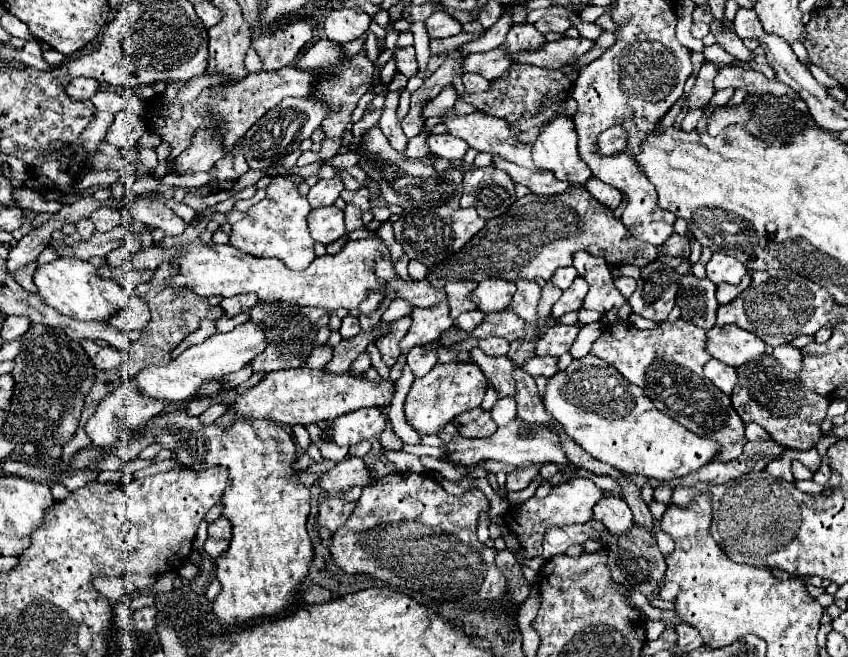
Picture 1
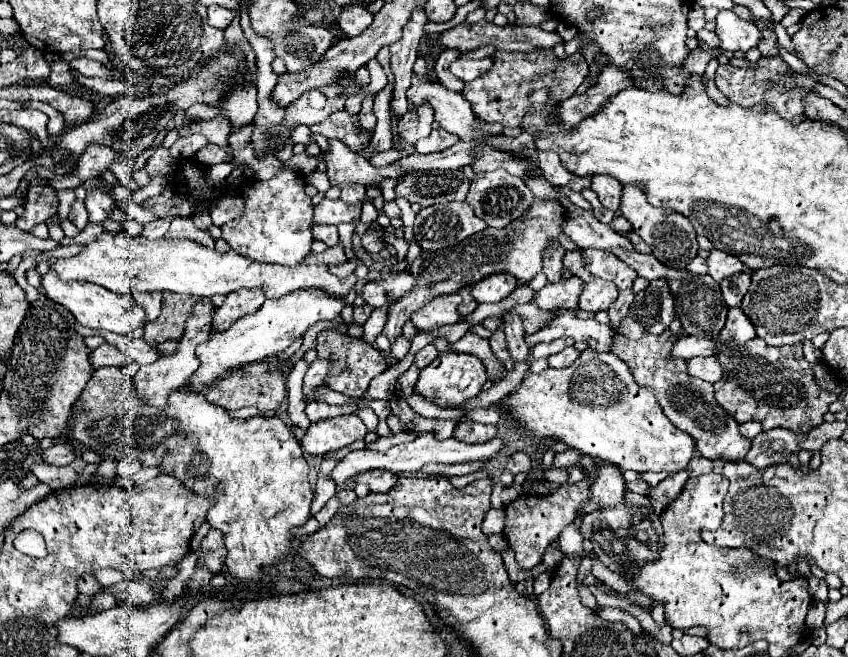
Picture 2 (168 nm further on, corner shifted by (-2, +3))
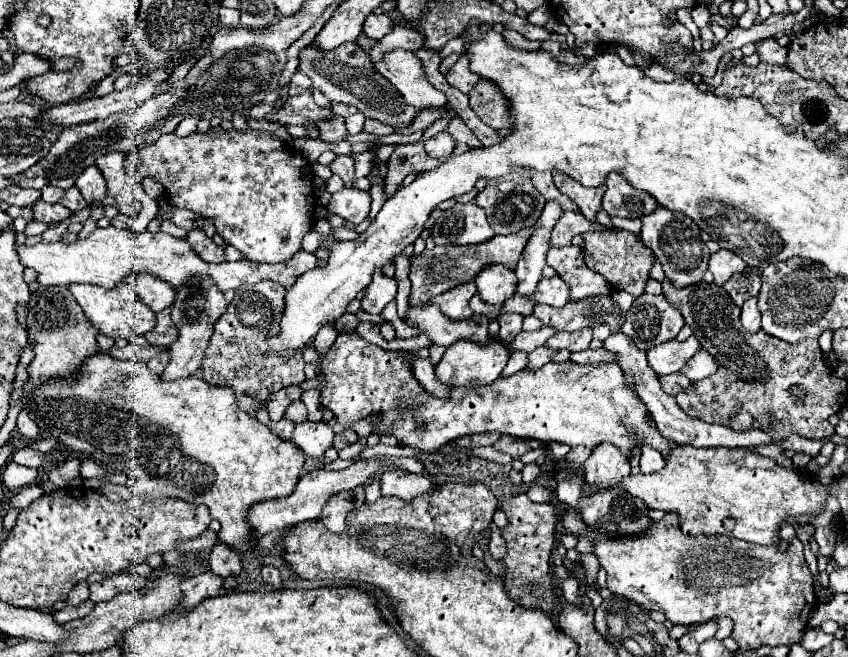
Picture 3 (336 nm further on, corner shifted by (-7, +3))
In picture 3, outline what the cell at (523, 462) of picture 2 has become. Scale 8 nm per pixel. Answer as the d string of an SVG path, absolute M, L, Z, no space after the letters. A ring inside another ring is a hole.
M501 435L501 439L493 447L499 449L499 451L503 451L503 453L507 453L507 455L511 455L513 459L519 459L521 455L525 455L527 451L531 451L531 447L529 447L527 441L517 441L511 435Z

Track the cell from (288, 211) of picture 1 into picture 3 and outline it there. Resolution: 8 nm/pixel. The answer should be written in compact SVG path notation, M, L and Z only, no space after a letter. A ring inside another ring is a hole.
M221 127L207 133L191 133L187 137L167 133L159 137L151 147L131 153L127 157L127 169L131 169L131 161L141 161L139 171L143 175L157 177L157 181L161 181L167 189L169 201L173 201L179 209L189 209L205 219L211 219L225 243L239 249L249 261L289 261L289 257L293 257L301 249L303 237L313 227L315 195L311 165L299 153L295 153L269 133L251 129L247 129L245 133L223 133Z

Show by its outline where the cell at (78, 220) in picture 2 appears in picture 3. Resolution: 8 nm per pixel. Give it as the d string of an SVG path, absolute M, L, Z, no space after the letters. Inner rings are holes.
M71 187L71 189L67 189L67 193L63 195L63 199L61 199L61 203L69 209L69 211L81 211L81 209L85 209L87 207L87 203L85 203L85 199L81 197L81 193L79 193L79 189L77 187Z

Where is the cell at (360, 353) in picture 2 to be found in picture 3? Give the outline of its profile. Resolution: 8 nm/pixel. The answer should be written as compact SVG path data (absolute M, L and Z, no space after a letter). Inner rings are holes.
M355 331L339 333L337 337L321 359L321 371L327 377L327 387L321 389L321 405L333 411L343 427L371 417L377 419L375 433L391 433L401 445L419 447L423 451L439 449L463 435L499 431L543 443L557 441L569 447L585 445L595 449L601 443L611 443L619 447L627 459L635 447L643 445L655 447L663 457L671 453L671 441L665 441L661 431L651 423L645 403L627 387L617 363L547 363L537 371L519 371L511 377L499 377L481 389L451 389L451 399L443 401L423 391L401 353L383 351L363 341ZM421 421L427 423L425 431L415 429L415 423Z

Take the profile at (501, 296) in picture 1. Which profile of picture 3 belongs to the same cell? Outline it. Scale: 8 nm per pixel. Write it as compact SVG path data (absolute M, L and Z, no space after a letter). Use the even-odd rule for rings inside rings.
M489 265L475 275L475 285L485 303L497 305L515 293L517 277L515 271L509 267Z

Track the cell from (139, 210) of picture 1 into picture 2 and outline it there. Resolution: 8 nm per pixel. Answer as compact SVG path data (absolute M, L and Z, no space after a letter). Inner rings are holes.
M178 217L178 219L174 219L172 225L170 225L170 229L168 229L168 233L166 233L166 237L168 239L178 239L178 237L180 239L190 239L190 241L196 241L196 243L208 247L208 249L214 249L214 241L212 241L210 233L198 229L192 223L190 217Z

